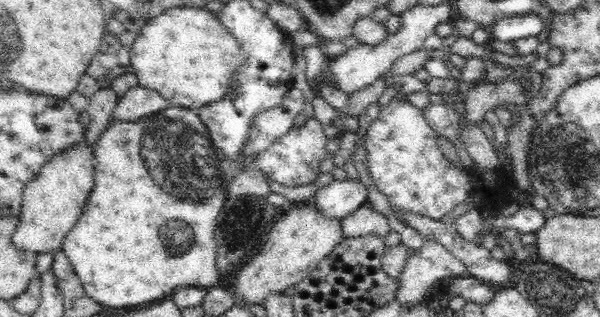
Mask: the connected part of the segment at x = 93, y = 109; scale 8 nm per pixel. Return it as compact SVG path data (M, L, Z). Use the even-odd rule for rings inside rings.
M101 88L88 99L87 112L91 123L85 130L83 143L93 146L98 136L112 123L112 121L109 121L109 117L118 98L119 96L111 88Z

